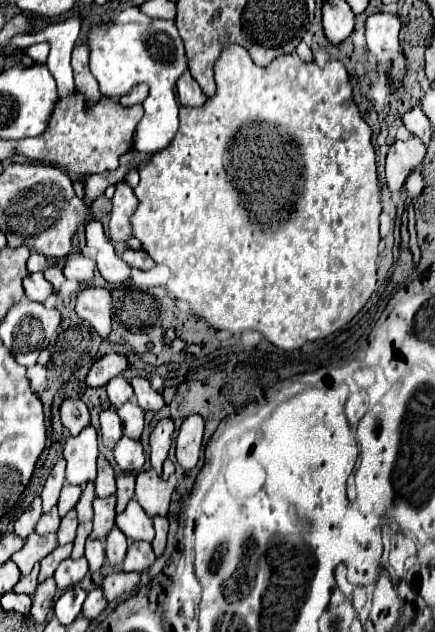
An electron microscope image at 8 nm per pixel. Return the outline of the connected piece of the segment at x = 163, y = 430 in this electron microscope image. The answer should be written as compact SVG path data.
M162 418L150 434L150 462L158 474L162 470L162 462L168 458L172 434L174 434L174 422L170 418Z

